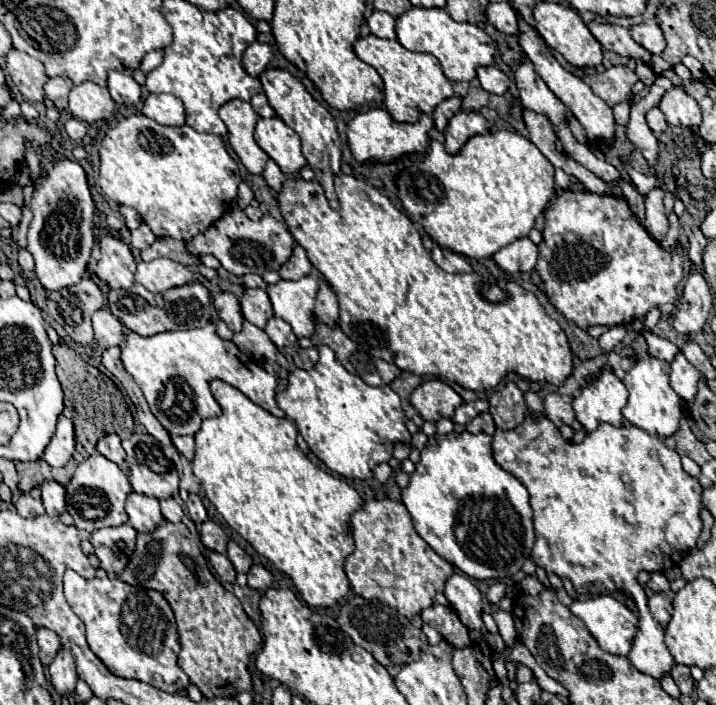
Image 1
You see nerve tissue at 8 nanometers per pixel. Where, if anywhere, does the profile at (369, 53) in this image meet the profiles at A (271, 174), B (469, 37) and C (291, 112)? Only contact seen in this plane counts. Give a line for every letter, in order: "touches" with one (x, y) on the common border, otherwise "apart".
A: apart
B: touches (429, 54)
C: apart

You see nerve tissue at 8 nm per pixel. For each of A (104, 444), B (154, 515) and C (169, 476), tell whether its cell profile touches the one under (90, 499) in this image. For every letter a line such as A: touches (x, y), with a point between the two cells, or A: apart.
A: touches (108, 459)
B: touches (124, 506)
C: touches (127, 479)

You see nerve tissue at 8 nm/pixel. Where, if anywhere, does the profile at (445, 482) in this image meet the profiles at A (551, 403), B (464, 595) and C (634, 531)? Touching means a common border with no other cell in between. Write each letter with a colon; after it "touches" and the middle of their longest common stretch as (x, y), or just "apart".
A: apart
B: touches (466, 575)
C: touches (523, 486)

